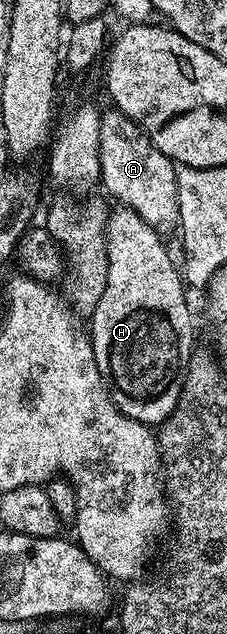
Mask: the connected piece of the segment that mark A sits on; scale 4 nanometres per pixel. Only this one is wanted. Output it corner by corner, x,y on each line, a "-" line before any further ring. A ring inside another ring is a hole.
109,108
109,111
106,109
101,115
101,127
99,128
99,164
101,165
101,177
99,179
100,185
105,185
104,193
108,195
110,199
114,198
114,203
120,204
127,207
129,210
133,210
139,215
147,224
153,226
154,230
158,232
166,232
178,225
179,219
177,216
177,171
178,167
174,162
171,161
167,156
163,156
163,152
159,152
159,148
155,148
155,144
151,144
149,135
144,133
138,125
138,123
133,122
129,117
123,112
119,112
115,108

